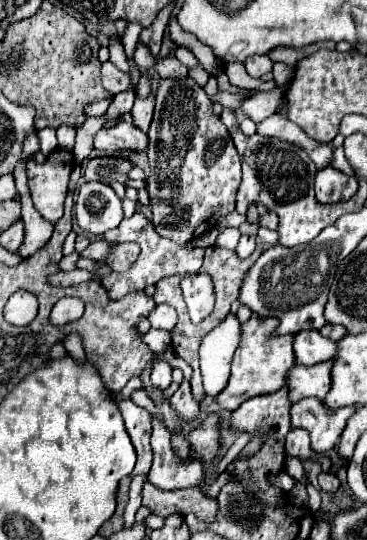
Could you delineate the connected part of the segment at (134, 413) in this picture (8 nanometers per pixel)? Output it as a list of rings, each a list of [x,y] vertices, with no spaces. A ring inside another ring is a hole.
[[[118,400],[116,402],[124,422],[126,422],[126,430],[132,438],[132,444],[136,448],[138,460],[136,460],[136,468],[132,472],[132,476],[136,474],[148,474],[150,464],[152,464],[152,448],[150,448],[150,414],[136,406],[132,400]]]

